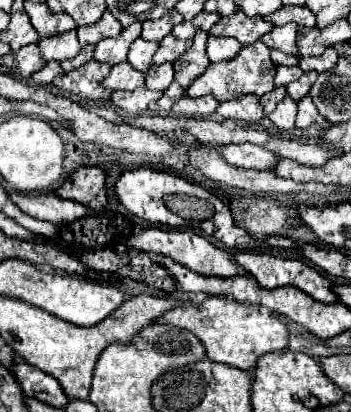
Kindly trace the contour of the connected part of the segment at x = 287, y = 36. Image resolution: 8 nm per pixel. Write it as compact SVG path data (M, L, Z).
M285 24L285 26L275 26L271 32L267 32L261 40L269 46L269 48L277 48L281 52L287 52L287 54L299 54L297 52L297 30L299 26L297 24Z

